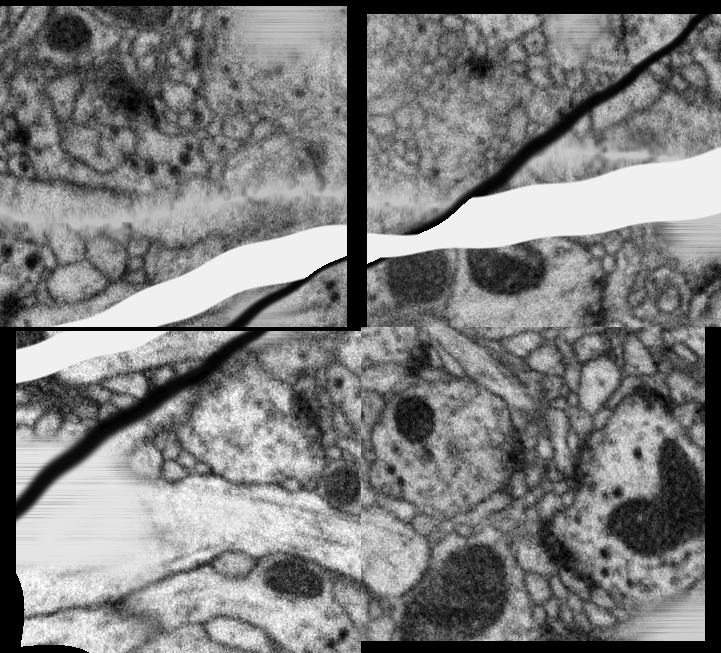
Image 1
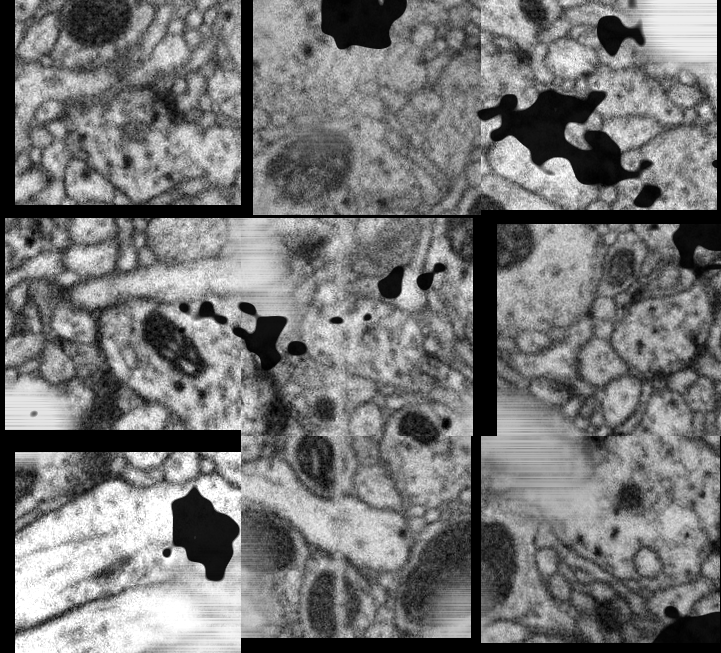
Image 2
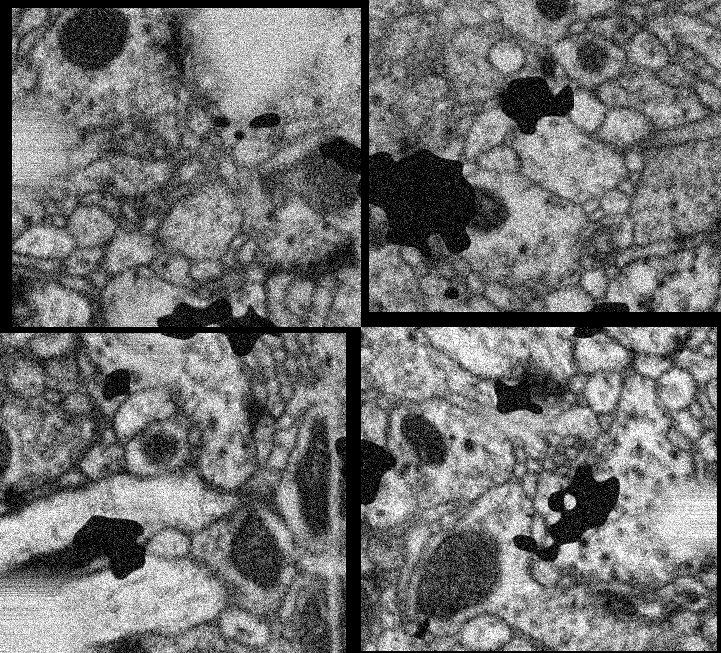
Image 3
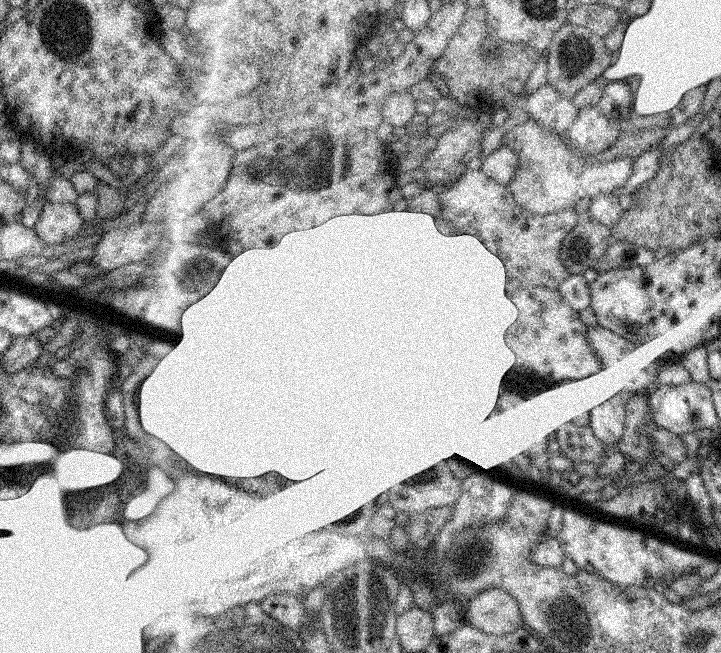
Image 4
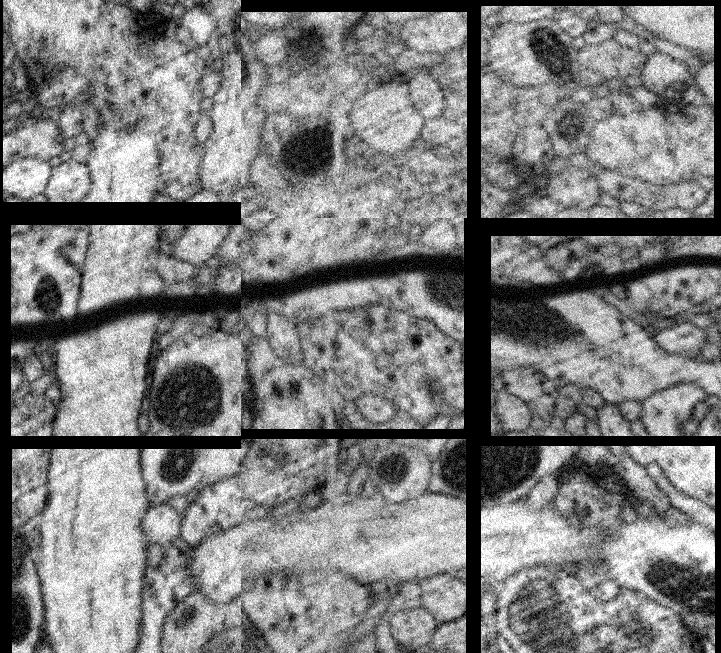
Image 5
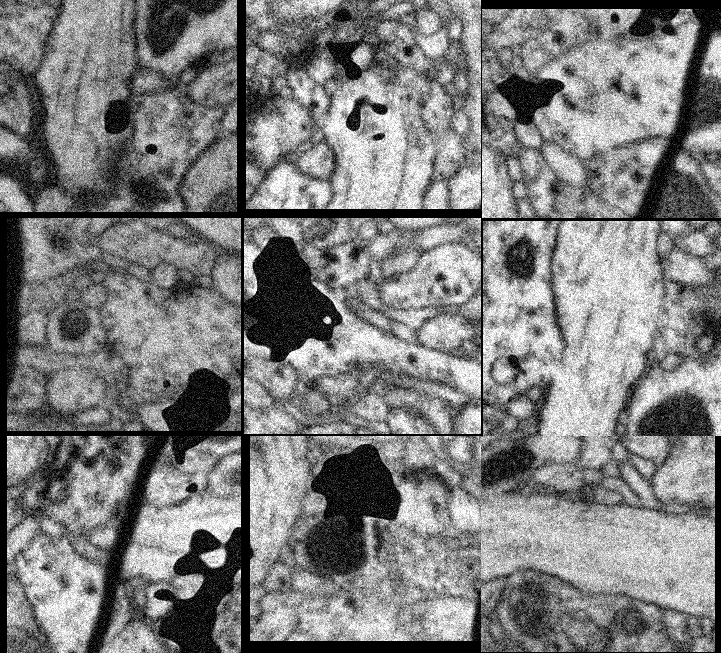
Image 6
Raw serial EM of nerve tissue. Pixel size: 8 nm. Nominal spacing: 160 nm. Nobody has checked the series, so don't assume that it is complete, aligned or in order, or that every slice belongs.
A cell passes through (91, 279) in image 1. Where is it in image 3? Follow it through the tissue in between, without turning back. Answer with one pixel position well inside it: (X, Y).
(127, 250)

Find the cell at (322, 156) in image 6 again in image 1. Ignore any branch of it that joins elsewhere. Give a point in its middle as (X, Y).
(111, 260)

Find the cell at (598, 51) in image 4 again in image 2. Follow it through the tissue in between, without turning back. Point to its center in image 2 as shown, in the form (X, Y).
(568, 59)

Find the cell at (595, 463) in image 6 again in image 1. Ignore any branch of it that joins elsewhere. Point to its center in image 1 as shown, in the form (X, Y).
(599, 381)

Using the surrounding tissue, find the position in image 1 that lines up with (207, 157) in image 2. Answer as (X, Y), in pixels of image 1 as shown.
(175, 171)

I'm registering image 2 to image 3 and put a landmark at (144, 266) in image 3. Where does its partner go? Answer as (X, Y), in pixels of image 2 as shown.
(137, 252)

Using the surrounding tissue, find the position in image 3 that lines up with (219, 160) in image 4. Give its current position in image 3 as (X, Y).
(244, 178)

